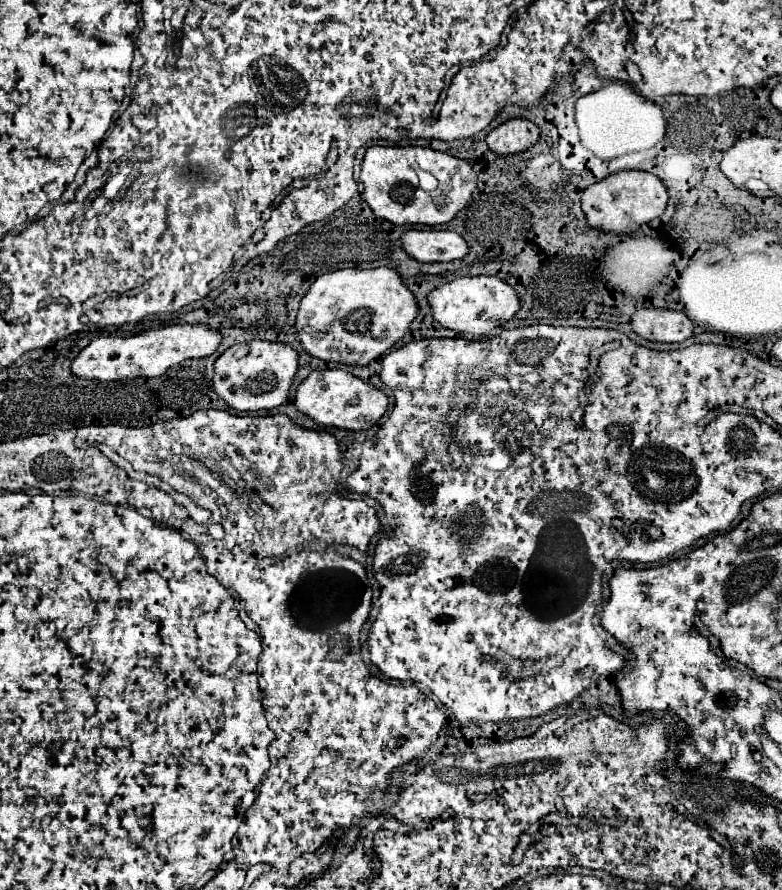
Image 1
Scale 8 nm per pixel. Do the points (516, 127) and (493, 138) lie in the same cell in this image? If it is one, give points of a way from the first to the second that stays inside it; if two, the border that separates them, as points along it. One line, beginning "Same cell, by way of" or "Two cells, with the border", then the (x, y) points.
Same cell, by way of (494, 137)

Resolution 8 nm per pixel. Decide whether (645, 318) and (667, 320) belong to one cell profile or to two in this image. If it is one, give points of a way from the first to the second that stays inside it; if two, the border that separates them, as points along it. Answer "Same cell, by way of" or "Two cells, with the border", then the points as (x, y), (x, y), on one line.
Same cell, by way of (656, 321)

